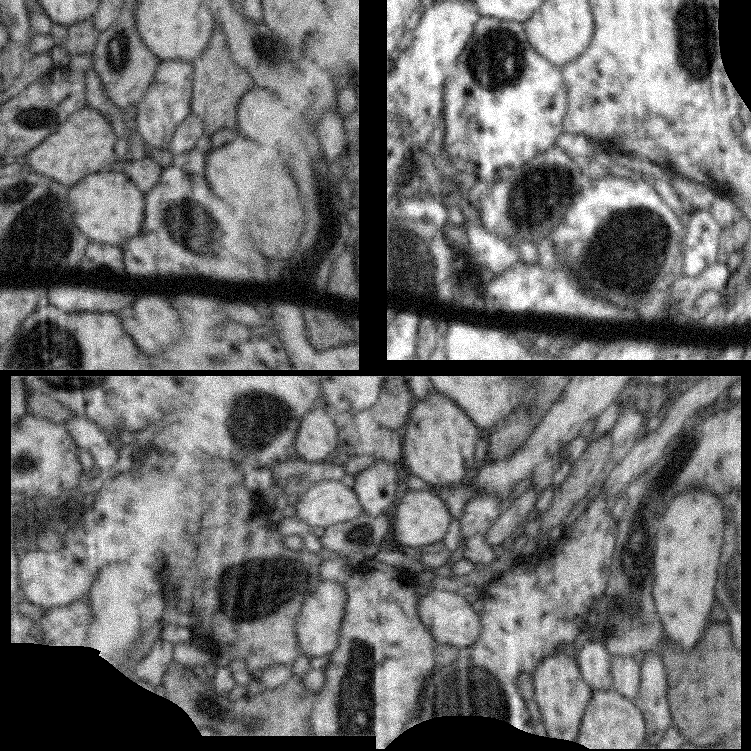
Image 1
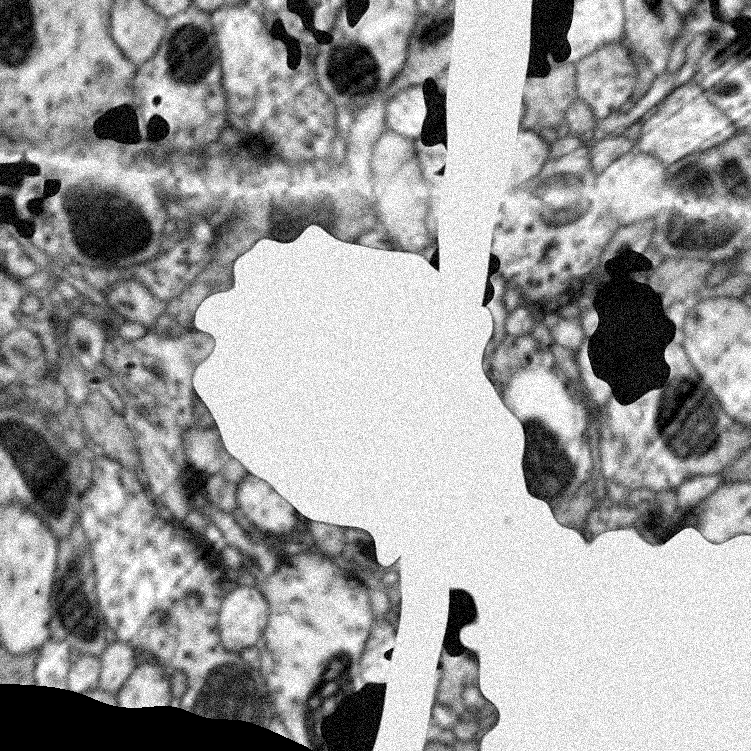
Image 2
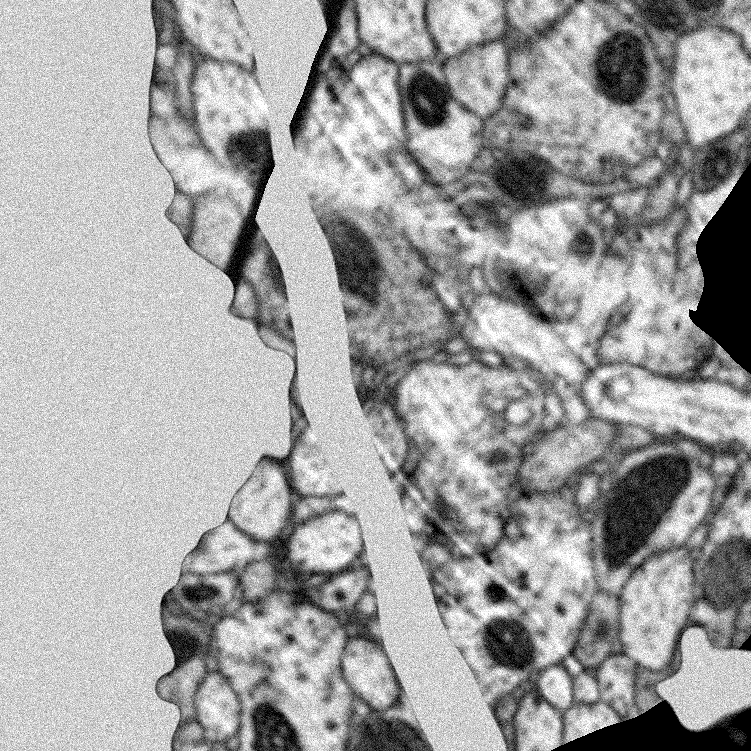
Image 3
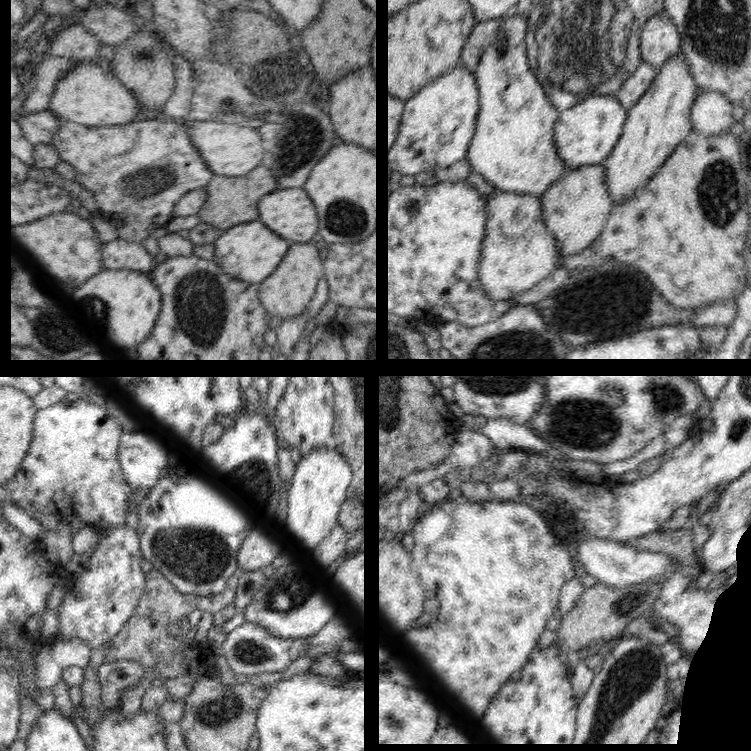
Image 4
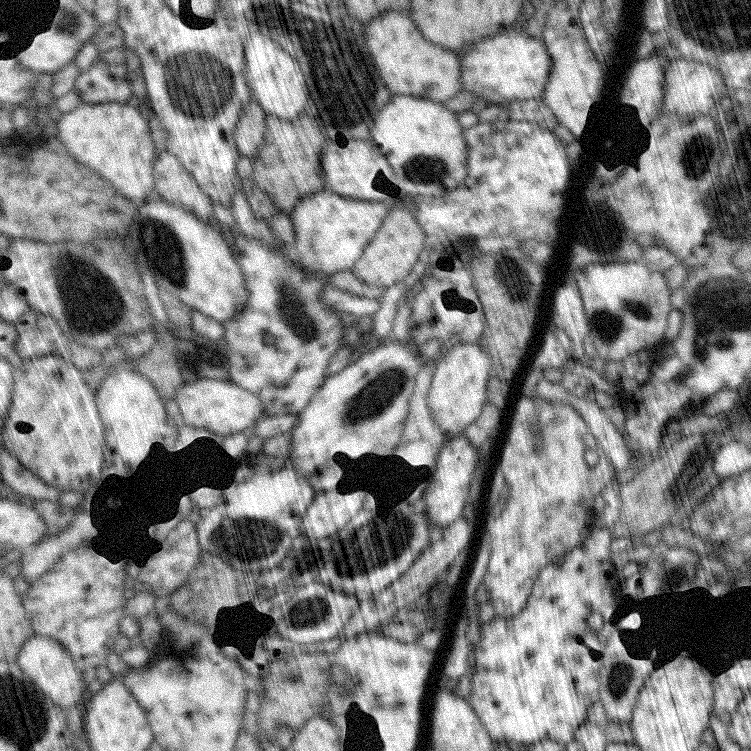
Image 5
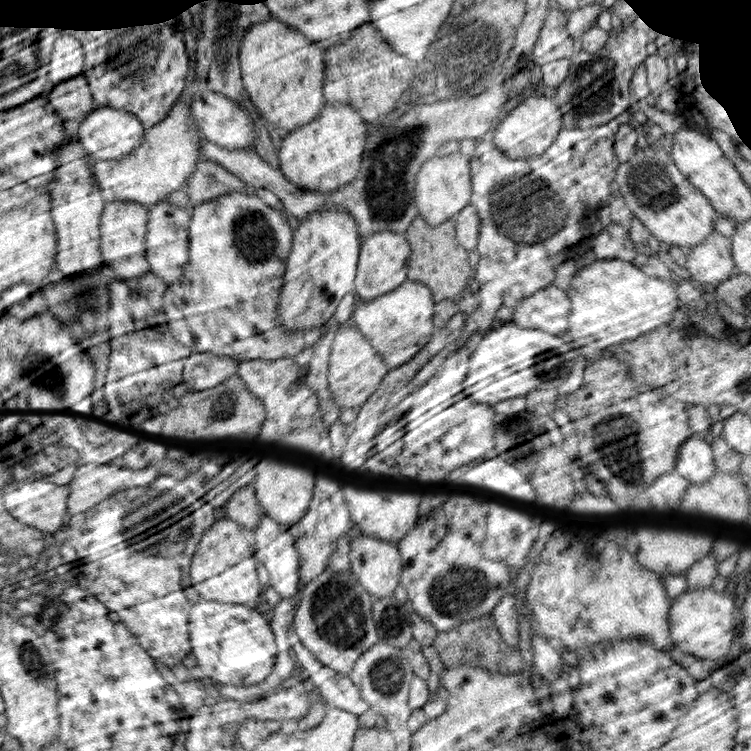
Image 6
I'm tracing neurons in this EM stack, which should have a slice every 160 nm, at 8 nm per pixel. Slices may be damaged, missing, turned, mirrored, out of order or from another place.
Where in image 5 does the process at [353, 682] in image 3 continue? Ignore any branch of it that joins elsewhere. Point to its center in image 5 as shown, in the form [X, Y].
[459, 741]

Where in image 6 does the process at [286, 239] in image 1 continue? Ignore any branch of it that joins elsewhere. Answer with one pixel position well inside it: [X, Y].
[356, 373]

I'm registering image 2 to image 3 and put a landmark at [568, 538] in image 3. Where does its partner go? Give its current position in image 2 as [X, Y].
[99, 503]

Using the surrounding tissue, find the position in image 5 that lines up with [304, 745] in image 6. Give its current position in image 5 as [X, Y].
[404, 672]

